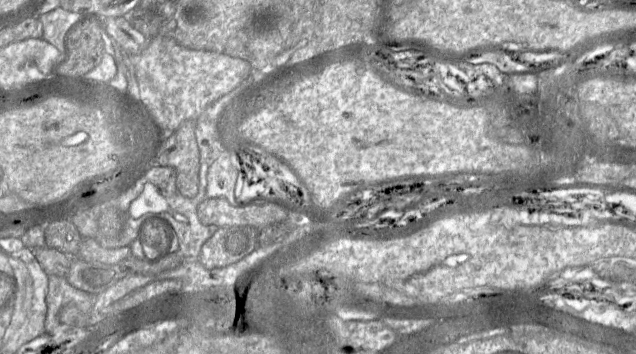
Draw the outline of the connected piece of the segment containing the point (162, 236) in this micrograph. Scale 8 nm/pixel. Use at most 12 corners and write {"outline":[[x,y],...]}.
{"outline":[[144,221],[129,246],[133,257],[145,260],[144,243],[161,256],[178,250],[178,237],[168,221]]}

